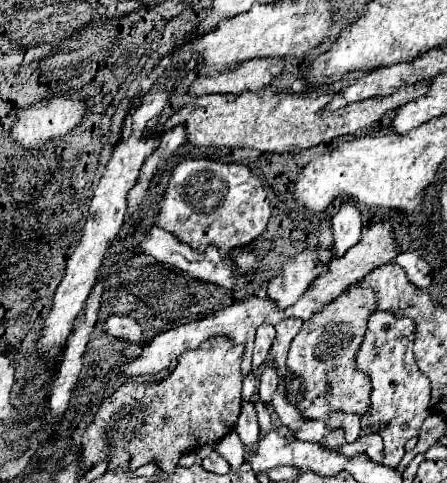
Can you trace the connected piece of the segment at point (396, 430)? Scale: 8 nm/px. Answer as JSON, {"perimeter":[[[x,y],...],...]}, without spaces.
{"perimeter":[[[376,313],[368,323],[366,341],[360,349],[358,367],[370,375],[372,379],[372,407],[370,415],[362,417],[362,423],[374,423],[382,421],[386,427],[382,427],[378,433],[384,437],[384,465],[398,467],[398,463],[404,457],[404,445],[408,439],[418,437],[418,431],[424,423],[424,419],[430,415],[430,381],[424,373],[420,373],[412,347],[414,347],[414,331],[416,325],[412,319],[402,317],[396,319],[390,313]]]}

